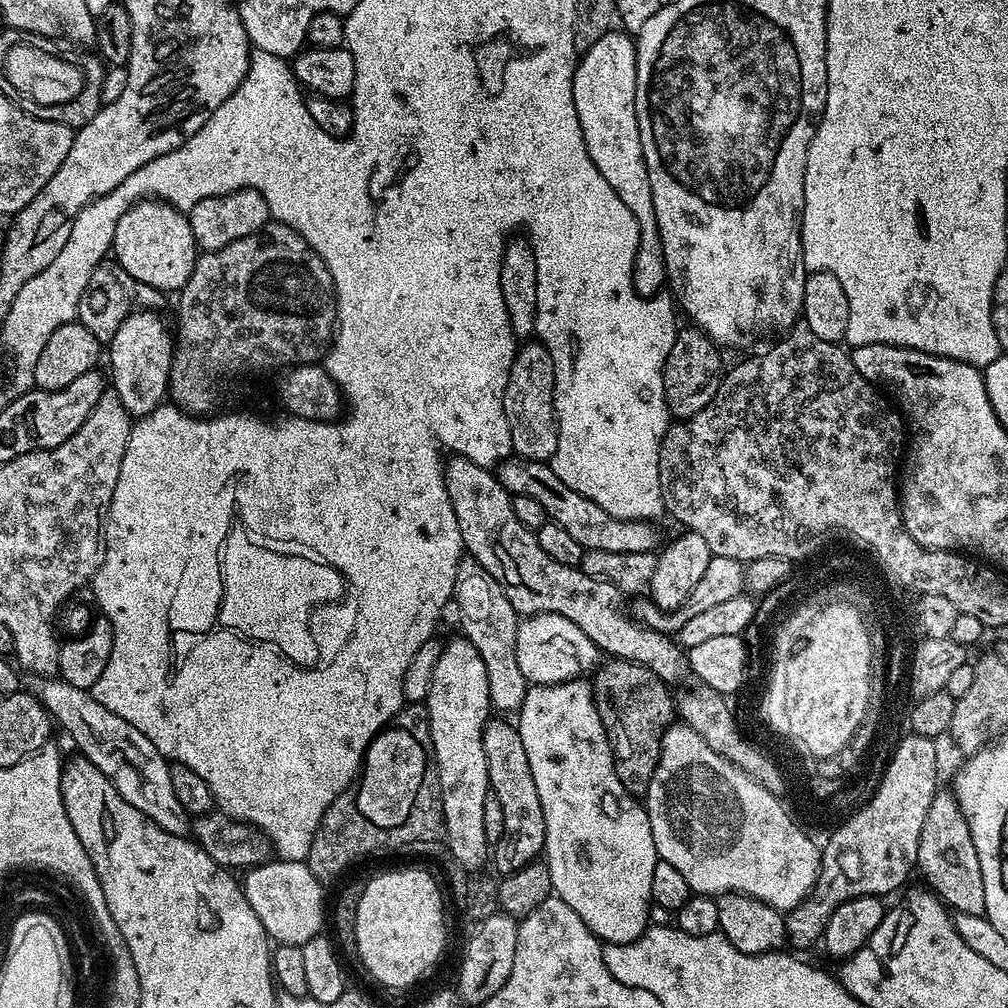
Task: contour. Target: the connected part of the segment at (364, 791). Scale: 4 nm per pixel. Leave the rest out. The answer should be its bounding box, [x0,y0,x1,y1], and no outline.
[354,736,429,830]

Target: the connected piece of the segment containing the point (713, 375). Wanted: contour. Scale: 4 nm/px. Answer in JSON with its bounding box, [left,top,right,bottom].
[664,326,722,421]

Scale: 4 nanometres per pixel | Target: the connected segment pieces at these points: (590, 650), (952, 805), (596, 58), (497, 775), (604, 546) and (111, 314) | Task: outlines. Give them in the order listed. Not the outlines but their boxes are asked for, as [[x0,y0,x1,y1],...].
[[518,614,601,685],[915,790,986,915],[572,30,660,257],[482,718,546,877],[495,458,661,554],[76,262,165,346]]

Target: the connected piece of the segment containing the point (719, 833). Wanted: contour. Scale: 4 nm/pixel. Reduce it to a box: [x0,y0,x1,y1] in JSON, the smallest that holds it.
[646,722,821,914]

